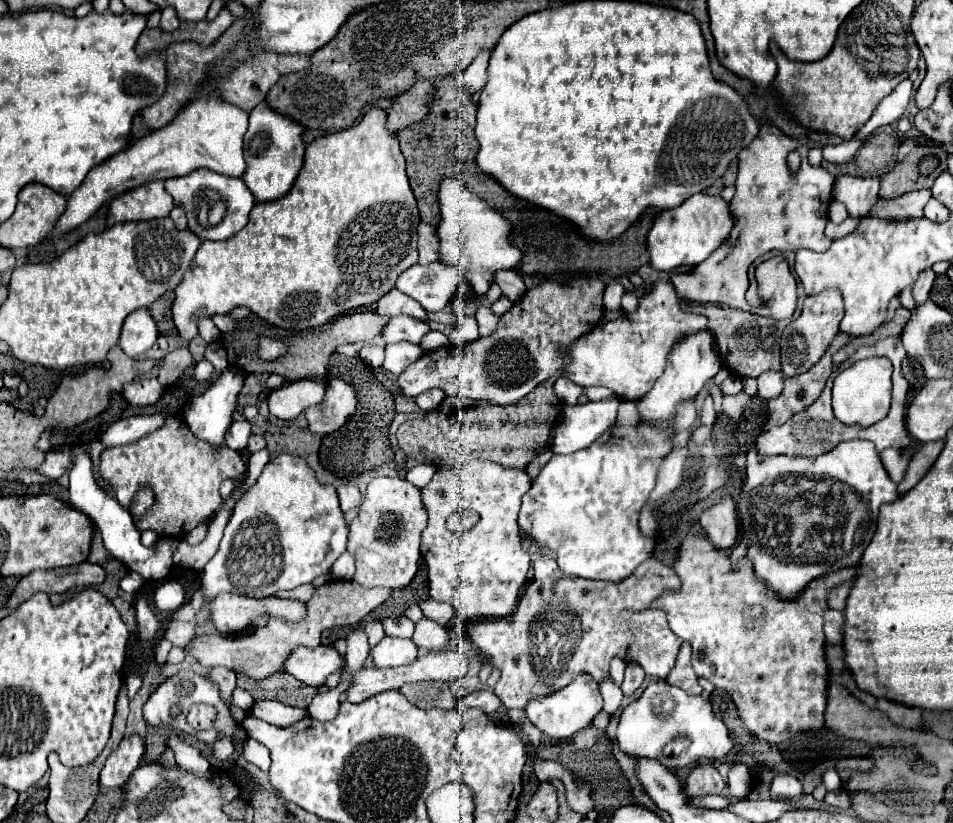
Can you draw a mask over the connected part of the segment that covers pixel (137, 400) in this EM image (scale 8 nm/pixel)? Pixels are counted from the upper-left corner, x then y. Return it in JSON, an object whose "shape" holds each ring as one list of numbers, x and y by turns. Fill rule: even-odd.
{"shape":[[146,378,146,380,134,380,134,384,128,384,124,388,124,398,134,406,150,406,156,404,156,400,162,396,162,386,158,378]]}

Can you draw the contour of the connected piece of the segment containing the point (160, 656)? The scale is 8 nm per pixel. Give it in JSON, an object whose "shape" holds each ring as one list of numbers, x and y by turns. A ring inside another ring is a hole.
{"shape":[[166,639,160,640,154,649,155,659,158,663,166,663,170,648,172,648,172,642]]}

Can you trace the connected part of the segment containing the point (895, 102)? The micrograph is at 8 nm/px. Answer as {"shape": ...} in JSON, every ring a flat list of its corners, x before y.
{"shape":[[906,78,888,96,882,98,882,102,878,104,874,116,870,118,870,122,862,130,862,138,870,136,878,126,894,124,896,120,900,120,904,110,906,110,906,104,910,100,910,94,912,94,912,82,910,82,910,78]]}

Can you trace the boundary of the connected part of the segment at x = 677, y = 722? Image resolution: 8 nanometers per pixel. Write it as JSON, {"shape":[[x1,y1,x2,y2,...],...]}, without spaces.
{"shape":[[666,680,652,682,638,700,622,710,618,744,626,754,660,760,666,768,680,768,700,758,724,760,736,746,708,700,702,696,688,696,682,688,672,686]]}

